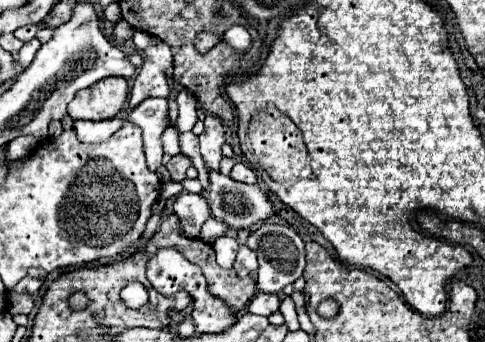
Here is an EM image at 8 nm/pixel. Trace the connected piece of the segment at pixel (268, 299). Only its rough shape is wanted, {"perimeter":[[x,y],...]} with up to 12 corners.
{"perimeter":[[258,294],[250,300],[252,314],[268,316],[278,310],[276,294]]}

